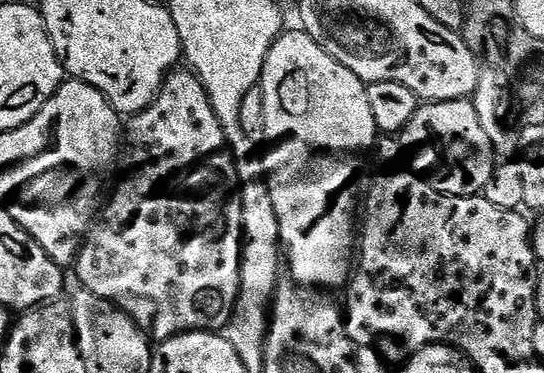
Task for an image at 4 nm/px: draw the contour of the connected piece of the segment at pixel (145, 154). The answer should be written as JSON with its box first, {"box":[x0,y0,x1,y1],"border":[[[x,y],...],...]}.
{"box":[72,70,242,342],"border":[[[170,70],[166,72],[165,79],[161,82],[161,87],[157,90],[157,95],[145,109],[135,112],[133,116],[129,117],[125,121],[124,131],[120,136],[120,168],[122,164],[122,181],[114,188],[114,193],[110,196],[110,201],[102,208],[102,217],[98,221],[89,225],[88,231],[85,236],[82,237],[78,246],[78,257],[74,259],[72,265],[72,272],[78,275],[78,280],[85,291],[96,294],[100,298],[104,298],[108,302],[112,302],[119,310],[124,314],[128,314],[128,318],[132,318],[132,322],[143,332],[149,334],[155,341],[161,342],[169,338],[170,336],[176,336],[180,332],[189,332],[191,330],[206,330],[211,327],[210,324],[213,320],[218,320],[227,311],[228,305],[238,299],[238,283],[240,282],[240,262],[242,261],[242,201],[238,198],[238,172],[234,169],[234,158],[230,154],[230,149],[226,146],[226,139],[224,138],[224,130],[220,130],[220,122],[216,122],[216,114],[212,110],[212,106],[208,102],[208,96],[204,90],[204,86],[198,80],[197,76],[189,70],[183,70],[183,72],[176,72],[177,70]]]}

